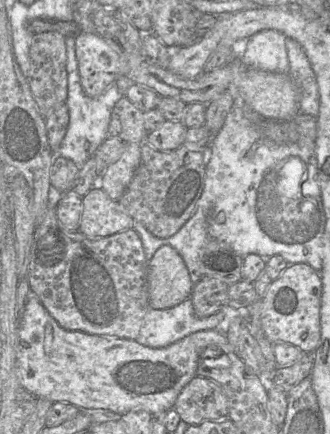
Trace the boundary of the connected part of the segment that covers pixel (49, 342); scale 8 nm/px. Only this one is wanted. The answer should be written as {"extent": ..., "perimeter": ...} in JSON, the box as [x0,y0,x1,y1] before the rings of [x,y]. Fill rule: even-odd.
{"extent":[17,290,232,415],"perimeter":[[[32,290],[28,293],[27,302],[21,319],[19,320],[18,328],[18,344],[17,344],[17,375],[23,385],[23,387],[37,398],[49,400],[55,402],[65,402],[73,404],[80,409],[105,409],[114,413],[124,415],[133,409],[143,409],[151,413],[152,415],[157,412],[166,411],[174,408],[175,401],[184,388],[184,386],[196,376],[197,367],[202,351],[209,347],[216,346],[224,353],[232,351],[231,346],[228,343],[226,334],[222,329],[201,330],[192,333],[183,339],[170,344],[163,348],[152,348],[139,344],[135,340],[119,338],[117,336],[110,335],[93,335],[82,331],[70,331],[62,328],[56,320],[49,314],[46,308],[43,306],[36,293]]]}

